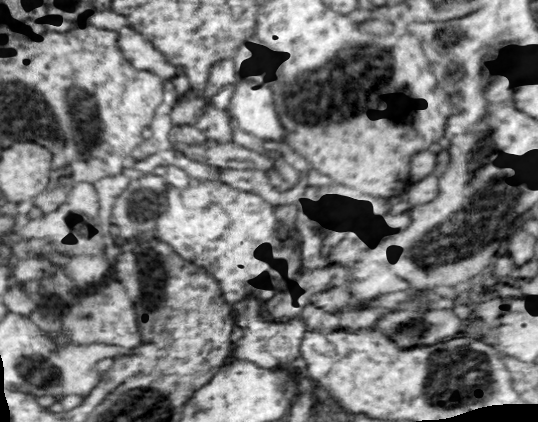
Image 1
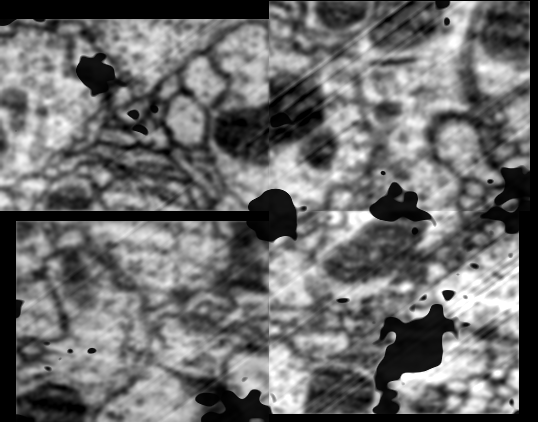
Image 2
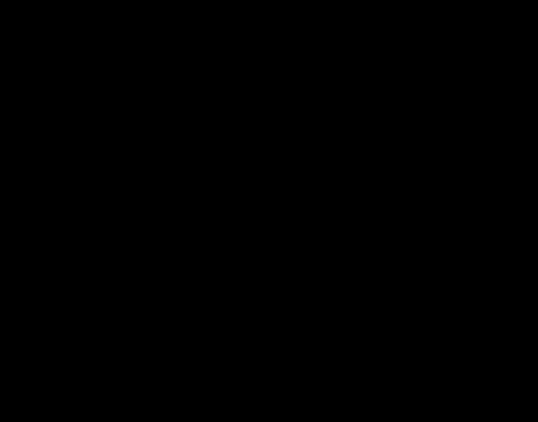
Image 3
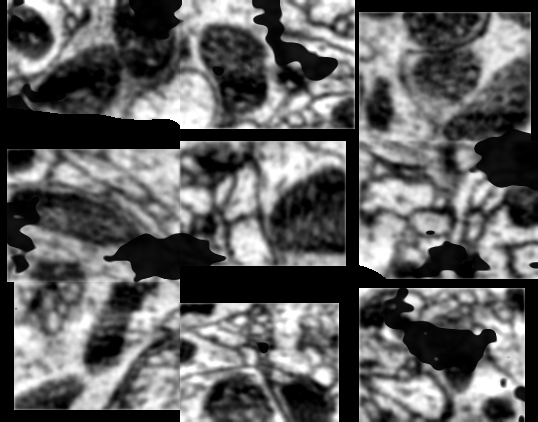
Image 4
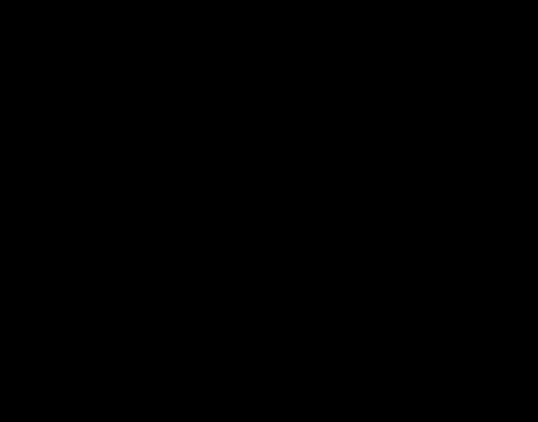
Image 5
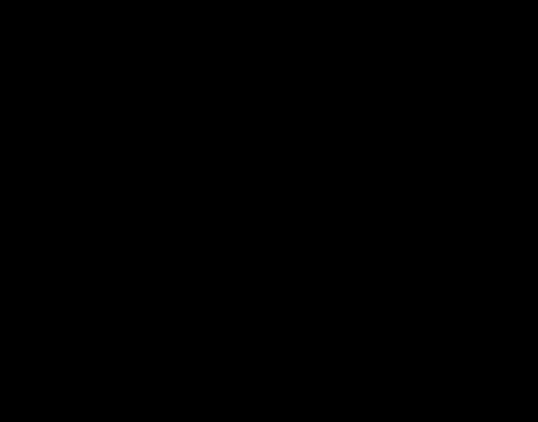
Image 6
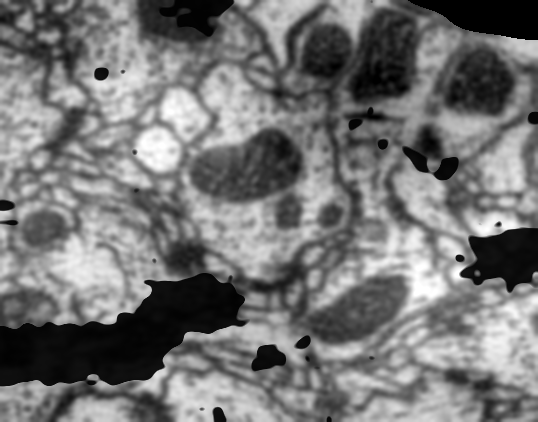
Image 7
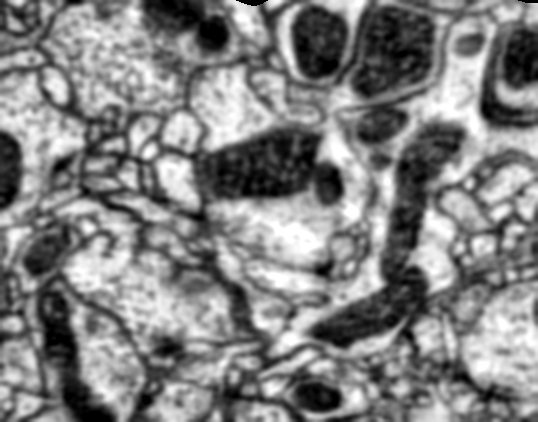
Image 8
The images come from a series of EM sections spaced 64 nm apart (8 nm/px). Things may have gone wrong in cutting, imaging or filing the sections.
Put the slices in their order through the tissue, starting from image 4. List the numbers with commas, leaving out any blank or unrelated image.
4, 8, 1, 2, 7

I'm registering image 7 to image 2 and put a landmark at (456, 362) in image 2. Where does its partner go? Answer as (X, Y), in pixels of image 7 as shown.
(436, 417)

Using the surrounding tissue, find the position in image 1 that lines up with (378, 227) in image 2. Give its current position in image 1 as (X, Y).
(479, 196)

